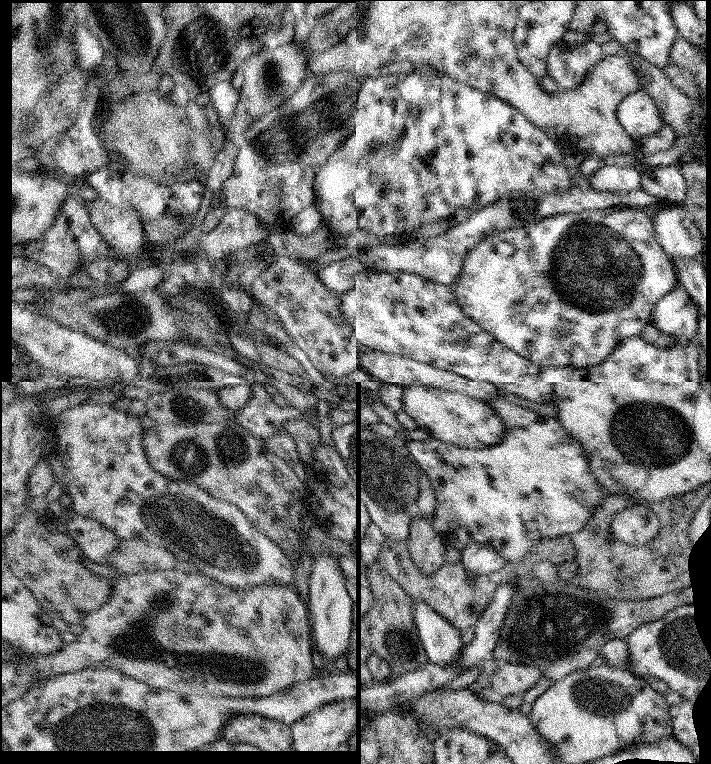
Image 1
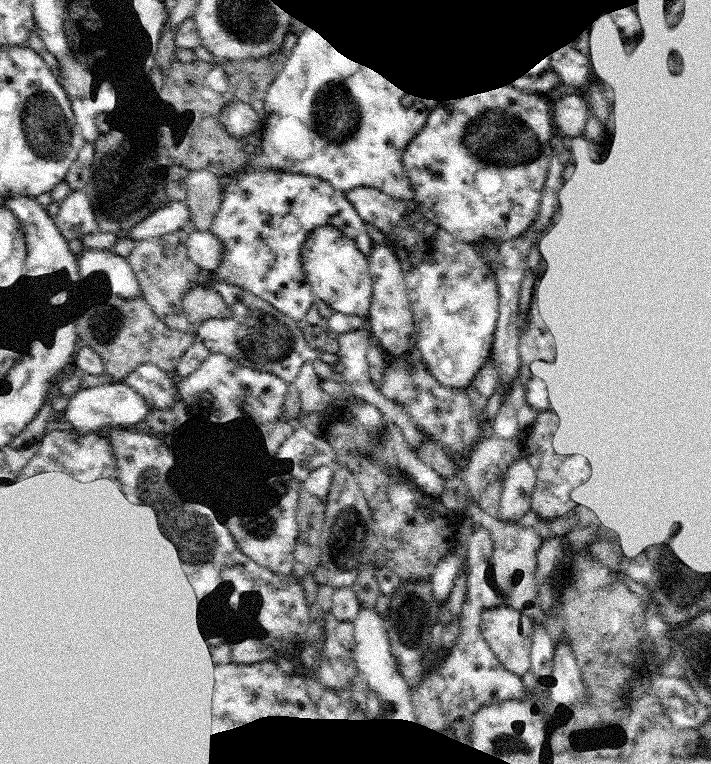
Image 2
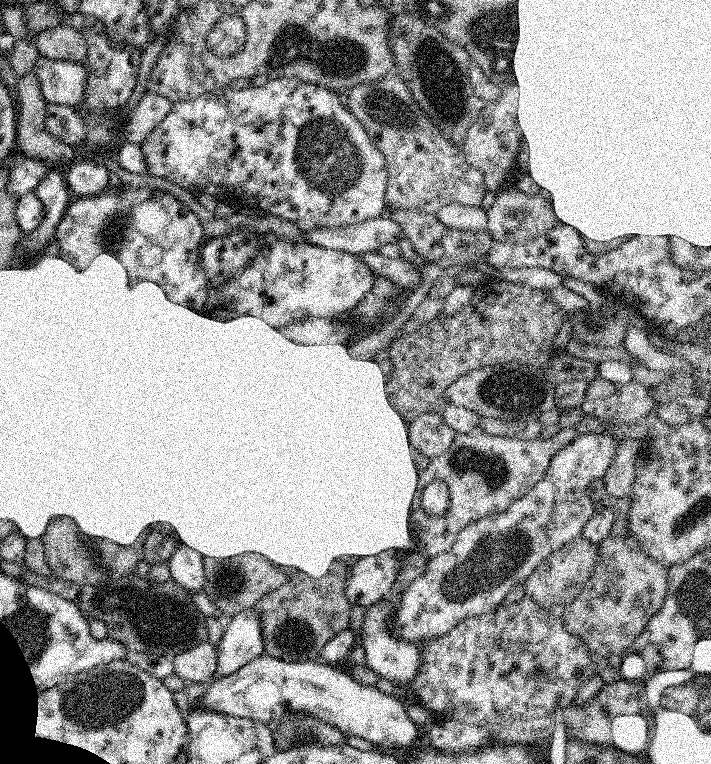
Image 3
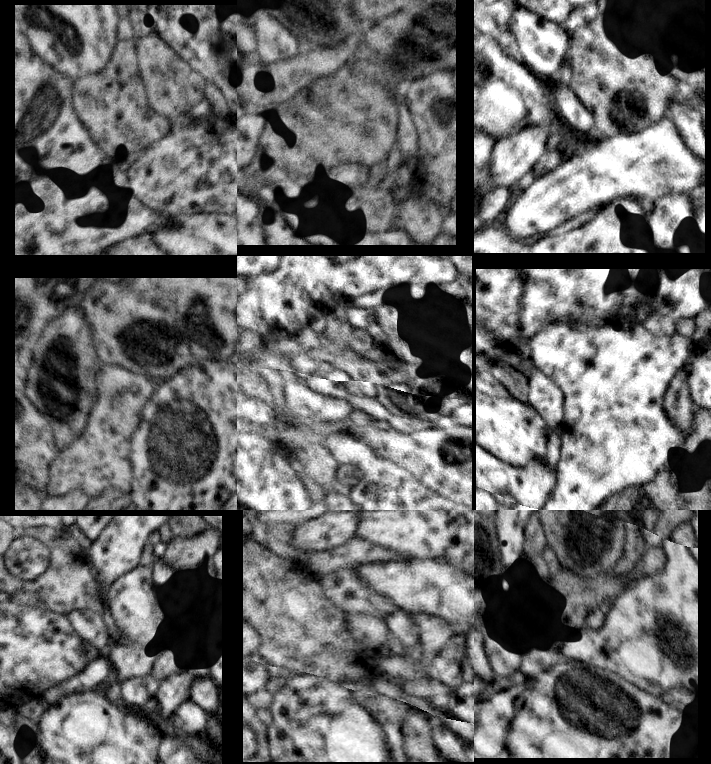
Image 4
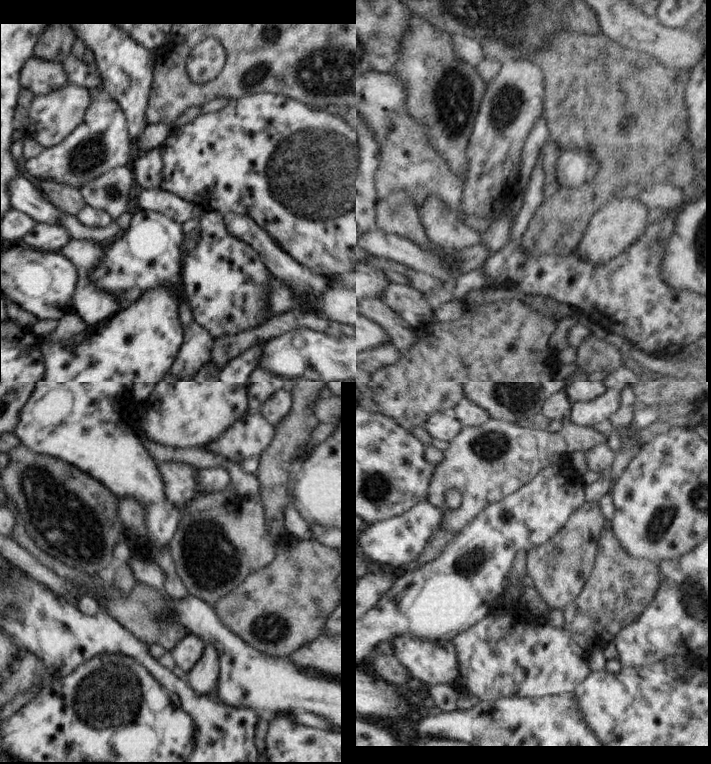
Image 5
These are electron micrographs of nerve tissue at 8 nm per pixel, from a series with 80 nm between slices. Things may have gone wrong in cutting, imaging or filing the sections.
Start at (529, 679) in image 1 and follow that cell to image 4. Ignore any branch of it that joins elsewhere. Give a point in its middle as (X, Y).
(503, 659)

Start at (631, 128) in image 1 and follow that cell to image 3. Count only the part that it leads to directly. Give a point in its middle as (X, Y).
(64, 83)

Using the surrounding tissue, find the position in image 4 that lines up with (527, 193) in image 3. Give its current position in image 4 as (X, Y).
(405, 198)

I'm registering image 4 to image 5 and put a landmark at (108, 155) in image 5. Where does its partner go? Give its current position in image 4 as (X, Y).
(125, 631)

